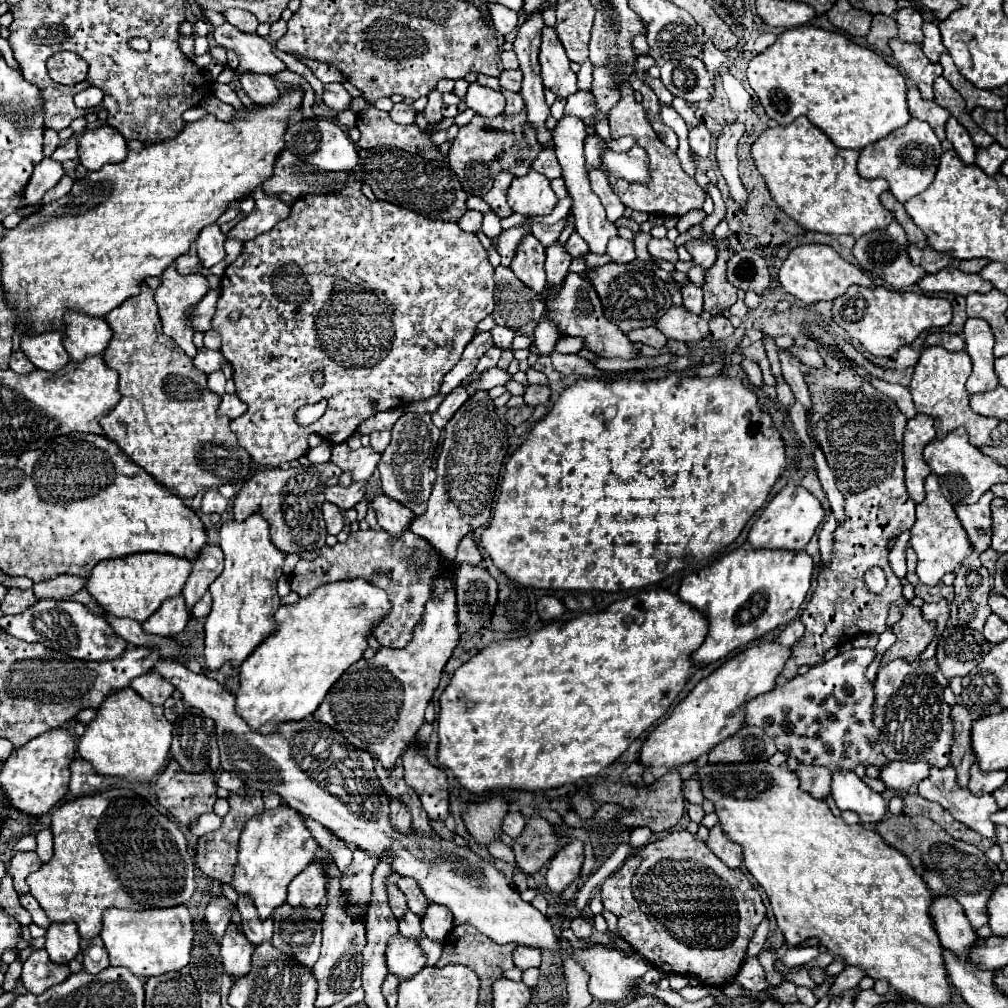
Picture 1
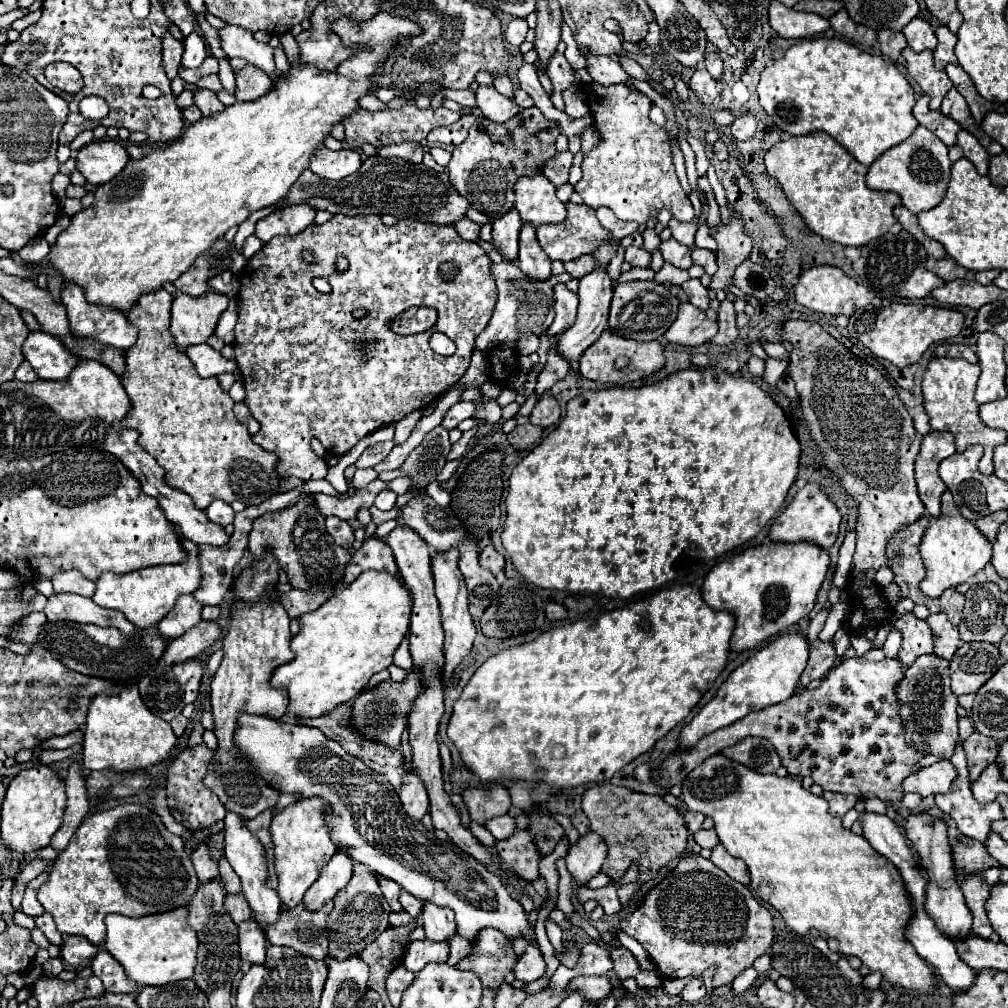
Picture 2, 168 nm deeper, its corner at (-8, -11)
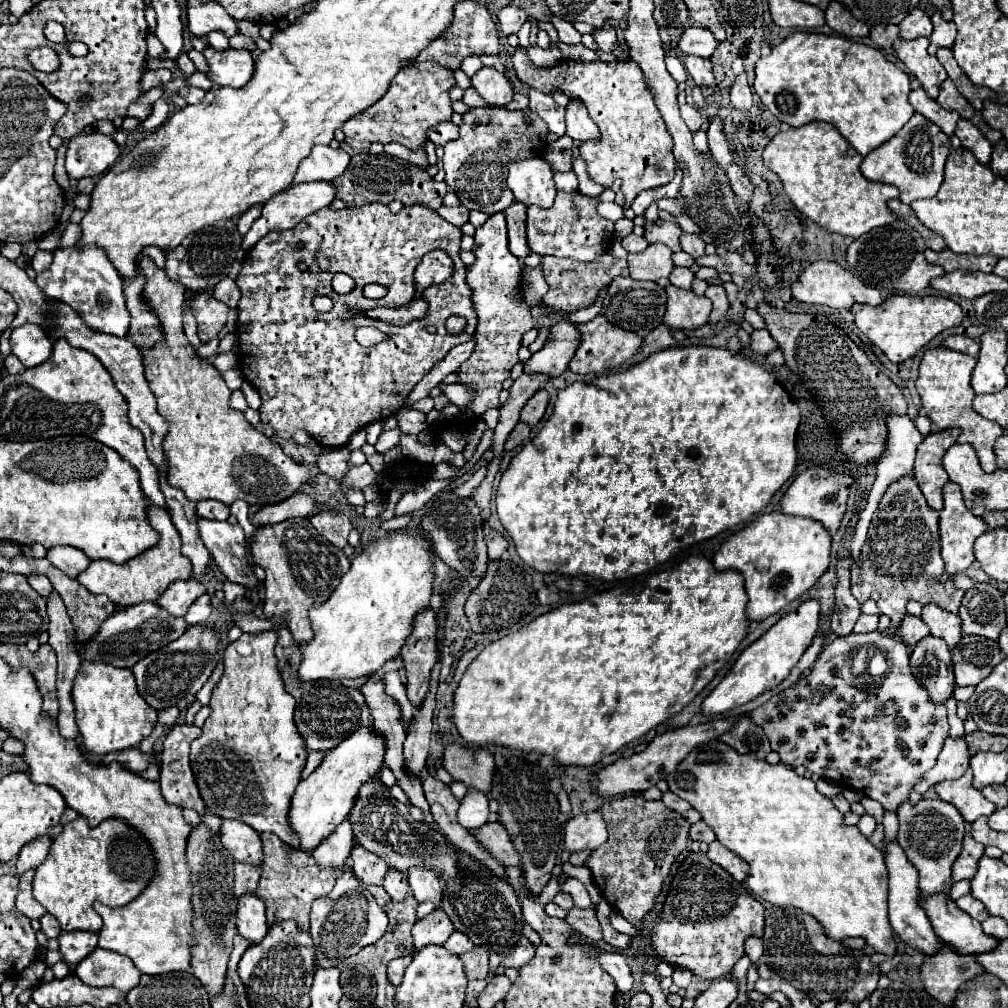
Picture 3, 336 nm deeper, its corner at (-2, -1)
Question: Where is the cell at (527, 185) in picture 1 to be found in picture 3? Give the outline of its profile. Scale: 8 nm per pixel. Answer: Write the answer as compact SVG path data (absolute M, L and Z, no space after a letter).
M526 158L526 160L516 160L510 162L508 166L508 186L514 192L516 202L522 202L526 206L540 206L540 208L550 208L554 204L554 196L556 196L556 186L554 186L554 170L546 166L548 162L544 162L544 158Z

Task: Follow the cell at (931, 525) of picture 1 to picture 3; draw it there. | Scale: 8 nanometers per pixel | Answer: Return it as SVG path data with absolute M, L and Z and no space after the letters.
M948 482L944 486L944 510L940 512L940 536L942 536L942 558L946 564L946 572L944 572L944 582L948 578L952 578L954 574L964 572L972 562L974 562L974 540L984 534L988 530L986 522L978 516L974 516L962 500L962 492L960 486L954 482Z

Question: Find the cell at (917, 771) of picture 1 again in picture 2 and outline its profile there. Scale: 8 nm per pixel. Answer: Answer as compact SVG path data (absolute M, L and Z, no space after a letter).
M940 760L932 766L922 768L914 776L908 776L902 782L904 792L916 792L920 796L936 796L950 788L952 780L956 778L956 768L950 760Z

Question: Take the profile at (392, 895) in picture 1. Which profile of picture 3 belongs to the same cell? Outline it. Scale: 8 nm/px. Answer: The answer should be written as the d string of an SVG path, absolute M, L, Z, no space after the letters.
M354 846L350 860L352 870L360 876L360 880L364 880L364 884L376 884L376 886L382 884L384 874L388 870L388 864L382 858L364 850L364 846Z

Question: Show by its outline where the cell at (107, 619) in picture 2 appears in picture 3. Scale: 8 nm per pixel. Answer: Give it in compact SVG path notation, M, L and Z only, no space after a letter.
M28 574L26 580L28 580L28 584L30 584L38 594L42 594L44 598L48 598L50 592L54 590L52 584L50 584L50 580L48 580L48 576L42 576L42 574Z

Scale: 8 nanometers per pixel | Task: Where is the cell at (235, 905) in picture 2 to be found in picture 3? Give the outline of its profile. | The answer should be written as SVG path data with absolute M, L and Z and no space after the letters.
M236 862L234 872L236 872L236 882L234 882L236 896L242 896L244 892L254 892L258 888L262 866L244 866L244 862Z

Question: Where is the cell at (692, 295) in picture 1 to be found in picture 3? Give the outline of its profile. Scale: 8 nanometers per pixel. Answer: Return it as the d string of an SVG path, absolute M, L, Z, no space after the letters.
M674 268L670 274L670 282L678 288L690 288L694 280L694 274L690 272L690 268Z

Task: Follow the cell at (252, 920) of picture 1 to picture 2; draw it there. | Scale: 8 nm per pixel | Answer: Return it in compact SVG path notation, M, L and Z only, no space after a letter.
M228 812L226 818L226 840L224 840L224 852L226 858L230 862L230 866L234 868L234 872L240 876L242 880L242 892L252 908L252 918L258 922L258 926L262 930L266 930L270 924L276 924L278 916L280 916L280 898L276 894L276 890L264 888L264 880L266 880L266 864L264 864L264 848L260 844L260 840L250 834L240 822L238 822L238 814L236 812Z

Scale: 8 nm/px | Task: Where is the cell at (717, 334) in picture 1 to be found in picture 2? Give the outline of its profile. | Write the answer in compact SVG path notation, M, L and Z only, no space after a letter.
M725 299L720 303L720 307L717 311L718 314L718 334L714 336L712 344L720 344L720 346L726 346L726 344L732 344L736 338L738 338L738 330L736 330L736 312L734 304Z

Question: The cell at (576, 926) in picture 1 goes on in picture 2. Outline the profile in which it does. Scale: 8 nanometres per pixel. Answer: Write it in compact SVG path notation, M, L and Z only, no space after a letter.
M588 942L582 952L580 952L580 960L578 966L574 968L580 974L592 976L592 974L606 974L608 970L612 970L612 960L608 950L604 950L600 944L596 942Z

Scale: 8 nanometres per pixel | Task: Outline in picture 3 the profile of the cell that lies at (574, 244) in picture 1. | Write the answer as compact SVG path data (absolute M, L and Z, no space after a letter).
M602 254L594 262L576 262L572 258L556 258L556 256L542 256L540 268L544 270L544 278L548 278L548 294L544 294L544 304L550 306L556 312L570 312L570 310L582 310L596 302L602 288L606 288L612 278L616 276L628 276L628 264L626 260L614 258L612 254Z

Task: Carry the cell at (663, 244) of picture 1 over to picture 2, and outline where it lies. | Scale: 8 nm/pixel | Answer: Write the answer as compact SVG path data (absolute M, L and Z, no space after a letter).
M674 238L662 242L660 244L660 252L662 252L662 258L672 266L678 266L678 268L684 268L684 270L688 270L692 266L692 258L690 258L688 246L678 244Z

